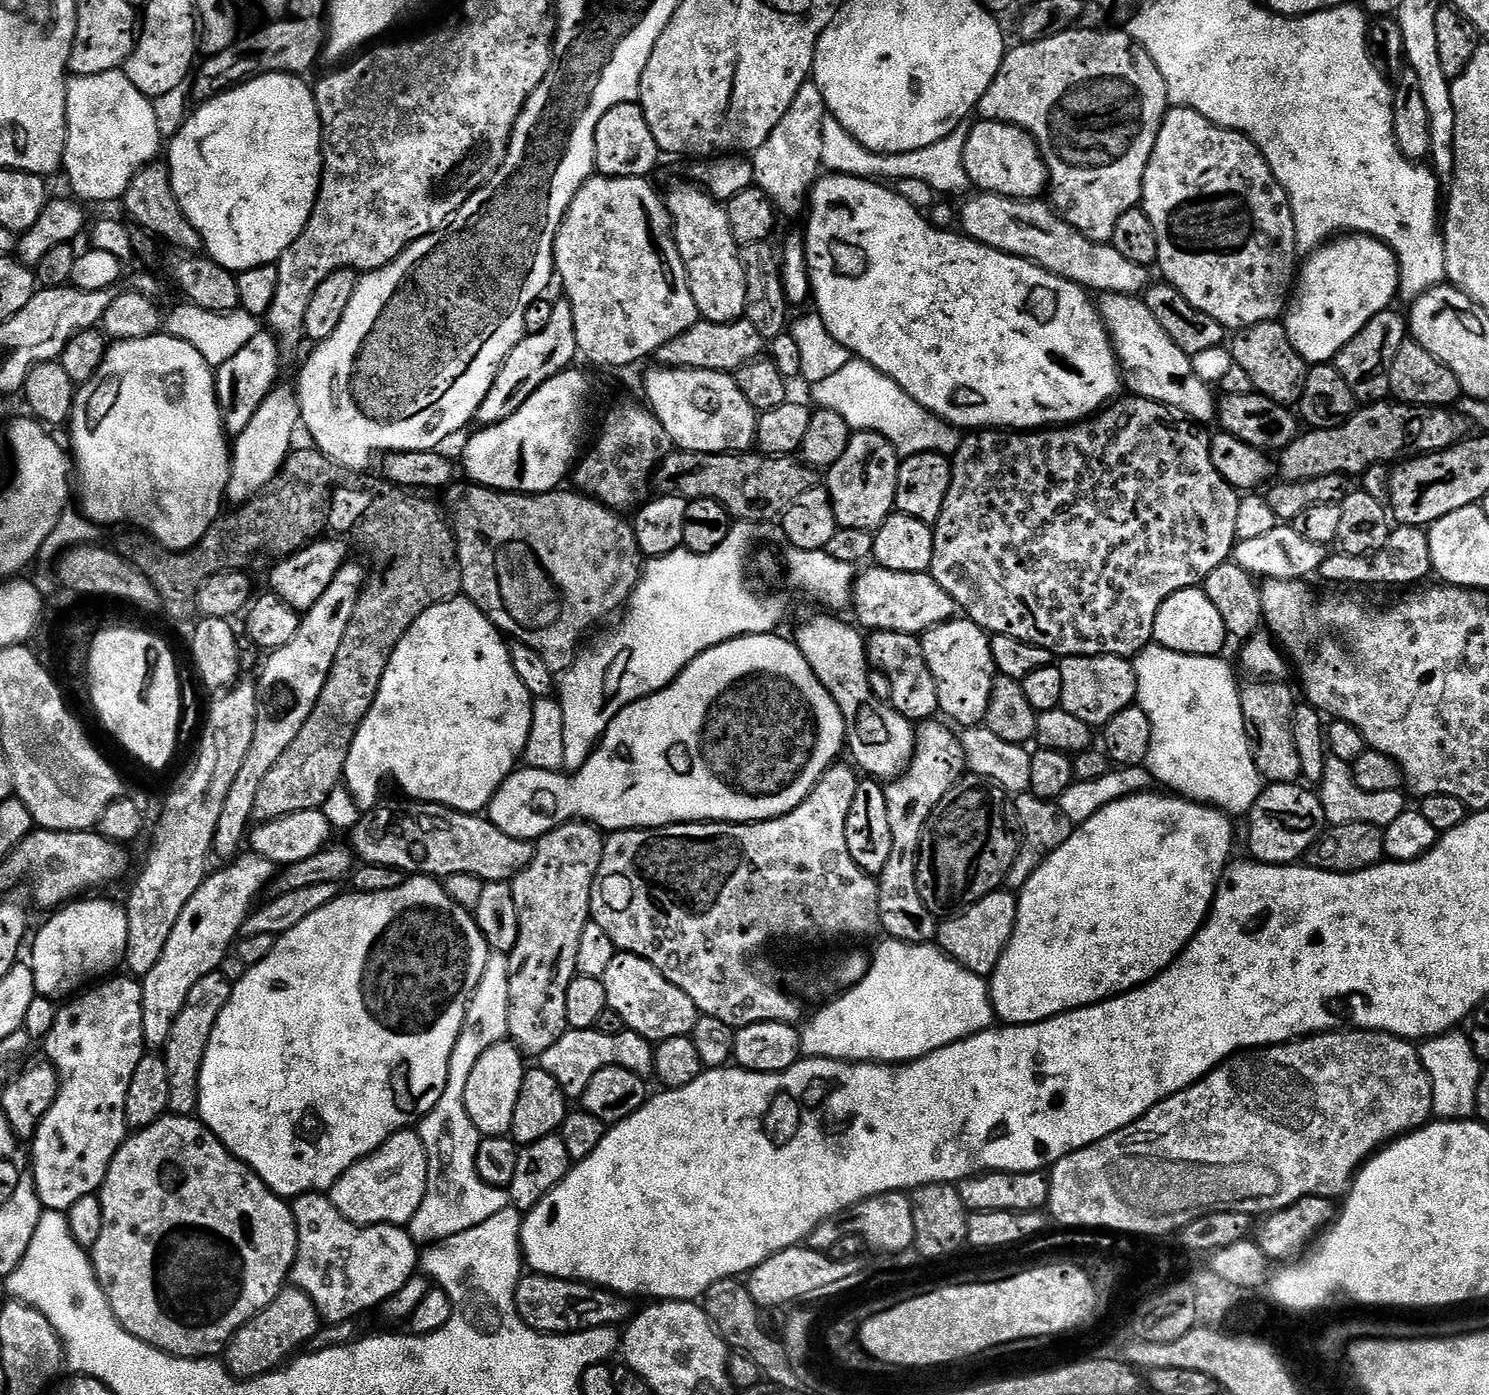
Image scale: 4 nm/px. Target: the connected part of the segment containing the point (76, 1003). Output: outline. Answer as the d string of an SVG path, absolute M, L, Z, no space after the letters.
M113 975L92 986L97 988L89 987L84 990L89 992L81 991L75 998L69 999L64 1005L69 1004L65 1008L63 1005L57 1011L54 1030L50 1030L50 1034L42 1042L42 1048L49 1056L45 1057L60 1076L60 1089L30 1141L30 1174L36 1183L41 1209L50 1212L67 1213L68 1208L74 1206L74 1202L97 1195L100 1187L104 1185L114 1154L118 1154L130 1132L126 1122L126 1094L130 1090L130 1078L134 1078L134 1070L138 1070L138 1062L142 1062L146 1054L142 1030L144 985L131 975L120 975Z

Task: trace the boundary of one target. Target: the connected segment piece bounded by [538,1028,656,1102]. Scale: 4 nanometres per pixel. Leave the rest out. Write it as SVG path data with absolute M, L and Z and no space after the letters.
M574 1028L562 1034L550 1050L543 1052L538 1058L538 1066L562 1086L564 1095L569 1101L576 1102L583 1097L586 1086L590 1086L590 1078L603 1068L625 1068L645 1078L651 1077L656 1071L654 1066L653 1041L636 1032L622 1031L618 1034L602 1034L595 1028Z

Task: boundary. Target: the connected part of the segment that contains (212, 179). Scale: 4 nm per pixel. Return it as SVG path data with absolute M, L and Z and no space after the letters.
M275 72L269 76L255 77L237 87L221 92L212 100L203 101L200 109L193 111L180 127L180 133L171 137L166 148L166 163L172 175L174 194L186 214L186 218L198 230L204 243L203 251L214 262L234 273L242 273L251 268L276 264L280 255L302 234L306 222L310 222L310 214L316 205L318 190L320 189L320 175L324 169L324 154L322 151L322 130L320 129L320 115L316 105L313 89L304 85L305 81L299 76L287 76L285 72Z

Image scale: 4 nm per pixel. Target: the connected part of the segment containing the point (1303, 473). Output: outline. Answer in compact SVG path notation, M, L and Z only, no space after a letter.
M1388 398L1368 402L1338 426L1301 431L1279 453L1279 479L1298 482L1326 474L1361 474L1381 462L1400 462L1429 452L1441 452L1461 439L1456 420L1457 413L1448 408L1427 408L1421 404L1393 402Z

